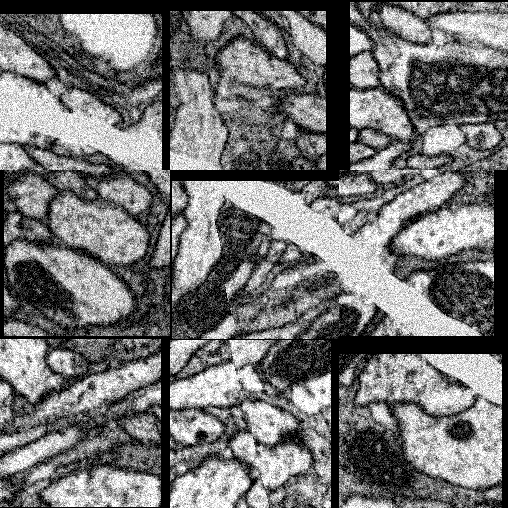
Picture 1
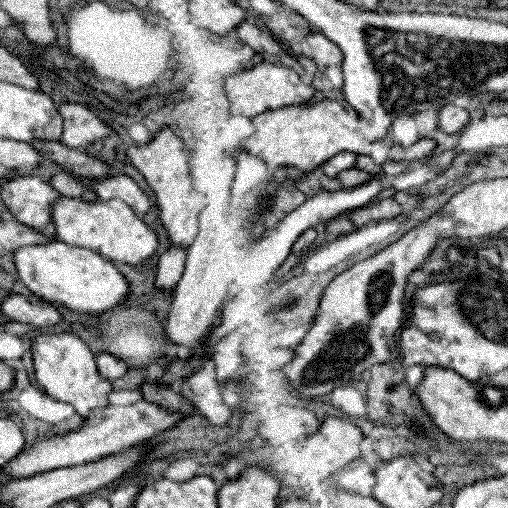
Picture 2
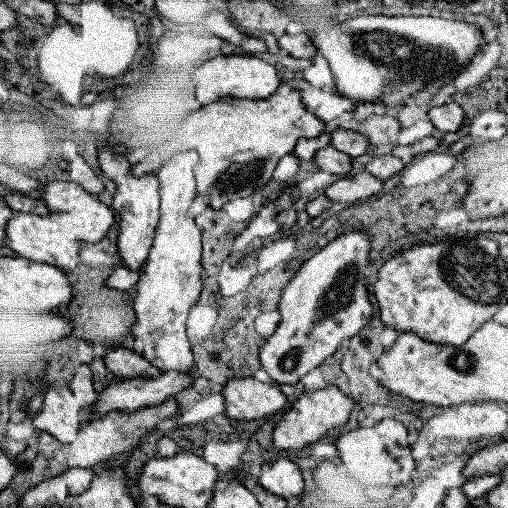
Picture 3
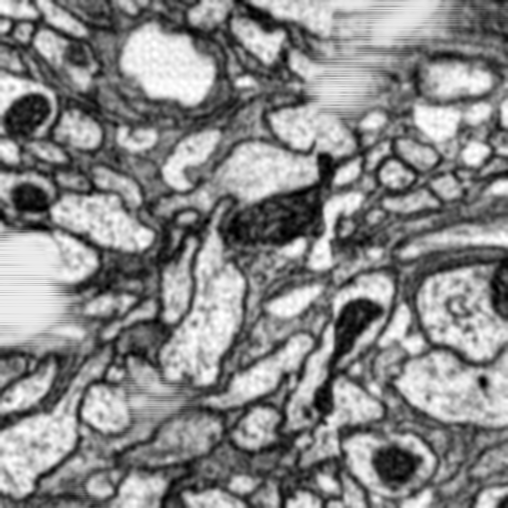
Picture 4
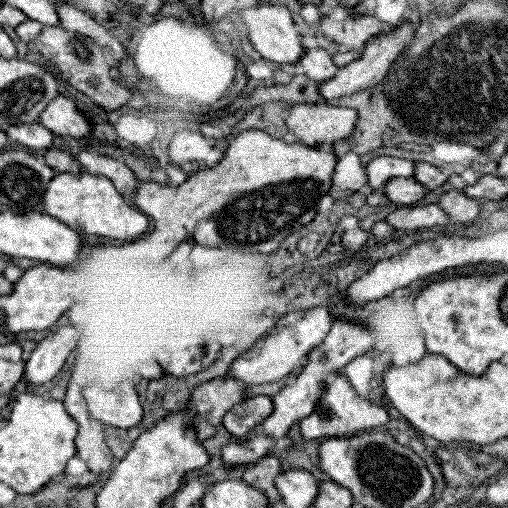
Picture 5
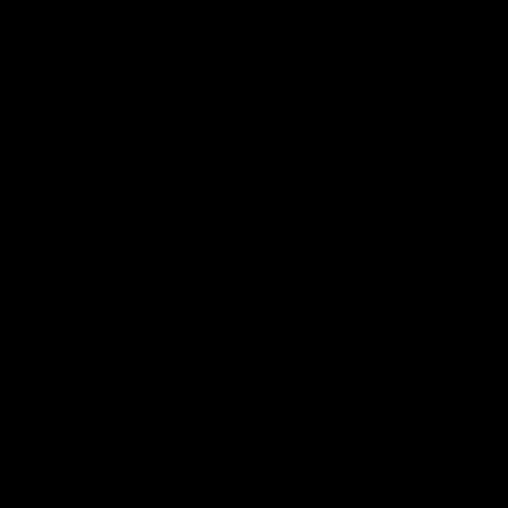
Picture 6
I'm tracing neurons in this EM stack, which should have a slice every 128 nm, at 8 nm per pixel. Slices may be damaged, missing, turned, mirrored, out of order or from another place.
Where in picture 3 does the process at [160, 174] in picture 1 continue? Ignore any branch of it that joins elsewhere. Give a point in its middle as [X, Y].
[137, 203]

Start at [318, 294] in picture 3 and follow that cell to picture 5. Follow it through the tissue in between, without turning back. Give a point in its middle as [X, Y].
[346, 341]

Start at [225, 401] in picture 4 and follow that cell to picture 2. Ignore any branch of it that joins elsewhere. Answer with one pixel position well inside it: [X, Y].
[110, 430]

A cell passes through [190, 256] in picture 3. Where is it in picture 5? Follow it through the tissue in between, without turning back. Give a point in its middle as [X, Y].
[187, 349]

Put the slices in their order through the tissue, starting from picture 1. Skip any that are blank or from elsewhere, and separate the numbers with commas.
1, 2, 3, 4, 5

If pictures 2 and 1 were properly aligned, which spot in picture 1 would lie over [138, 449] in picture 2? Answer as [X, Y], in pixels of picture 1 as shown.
[89, 452]

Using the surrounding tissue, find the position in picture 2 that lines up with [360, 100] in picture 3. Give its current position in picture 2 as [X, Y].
[374, 100]

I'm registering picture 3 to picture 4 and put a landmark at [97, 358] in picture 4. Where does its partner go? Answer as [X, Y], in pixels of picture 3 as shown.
[60, 376]

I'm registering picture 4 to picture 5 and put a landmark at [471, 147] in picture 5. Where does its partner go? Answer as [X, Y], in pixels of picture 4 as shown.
[471, 133]

